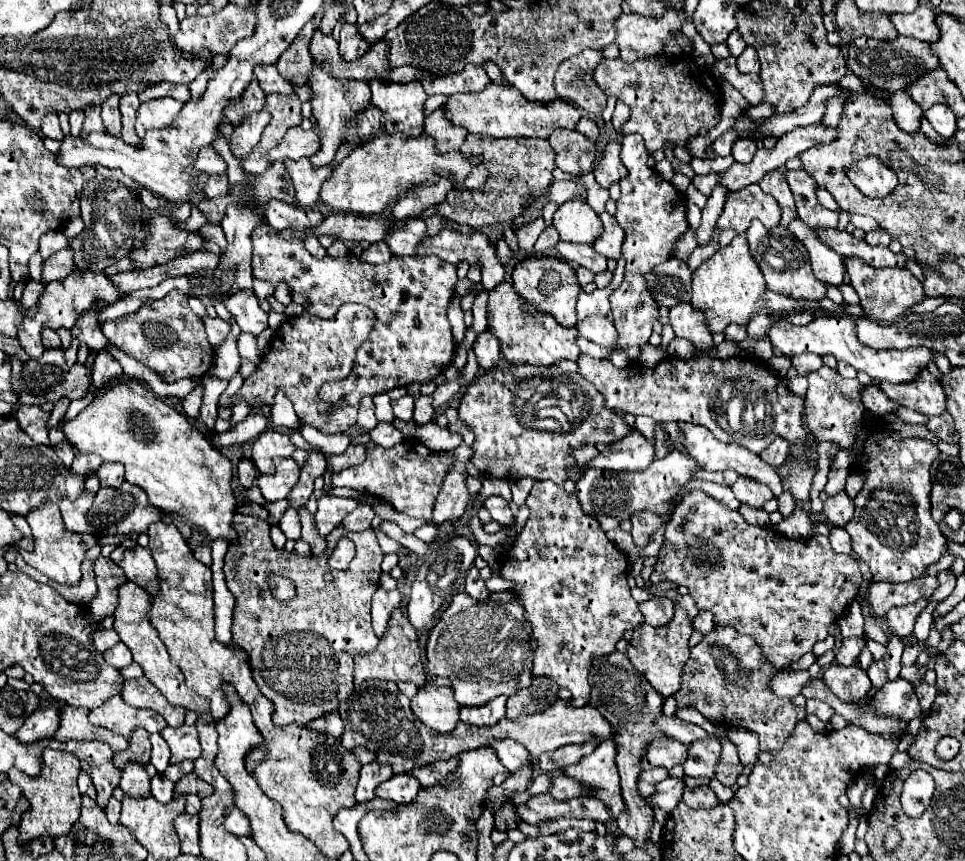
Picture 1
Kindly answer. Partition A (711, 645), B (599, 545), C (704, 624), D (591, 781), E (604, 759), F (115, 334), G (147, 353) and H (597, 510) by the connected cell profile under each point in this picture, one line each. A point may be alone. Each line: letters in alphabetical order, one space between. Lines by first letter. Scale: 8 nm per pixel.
A
B
C
D E
F G
H

